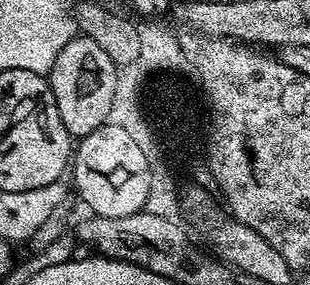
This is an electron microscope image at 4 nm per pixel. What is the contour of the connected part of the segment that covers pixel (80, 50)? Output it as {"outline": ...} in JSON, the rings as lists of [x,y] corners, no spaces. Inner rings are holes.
{"outline":[[[76,34],[61,54],[57,54],[57,62],[53,62],[49,73],[49,83],[57,102],[57,114],[61,114],[61,122],[65,122],[65,130],[71,137],[88,136],[107,123],[113,94],[121,84],[119,72],[113,58],[109,58],[93,38],[82,34]]]}

